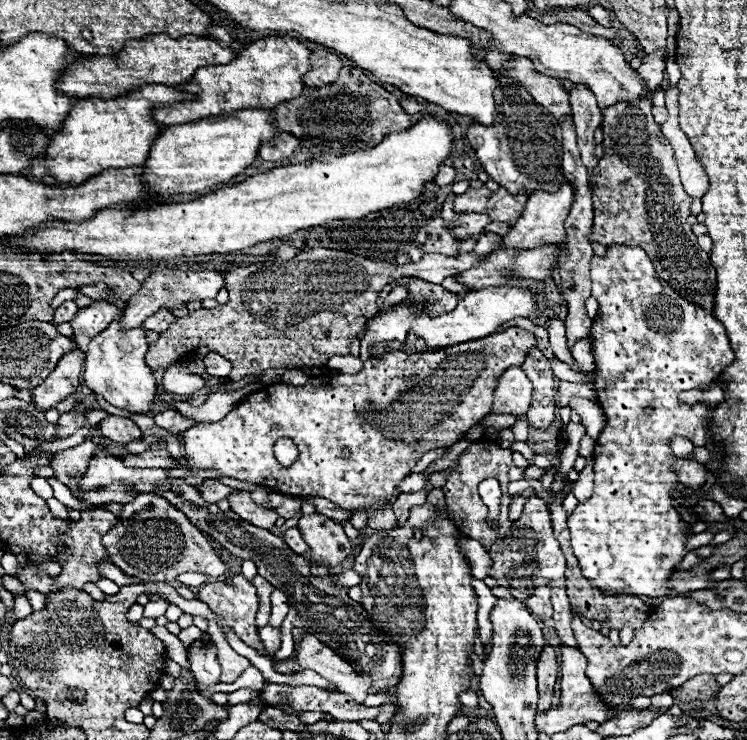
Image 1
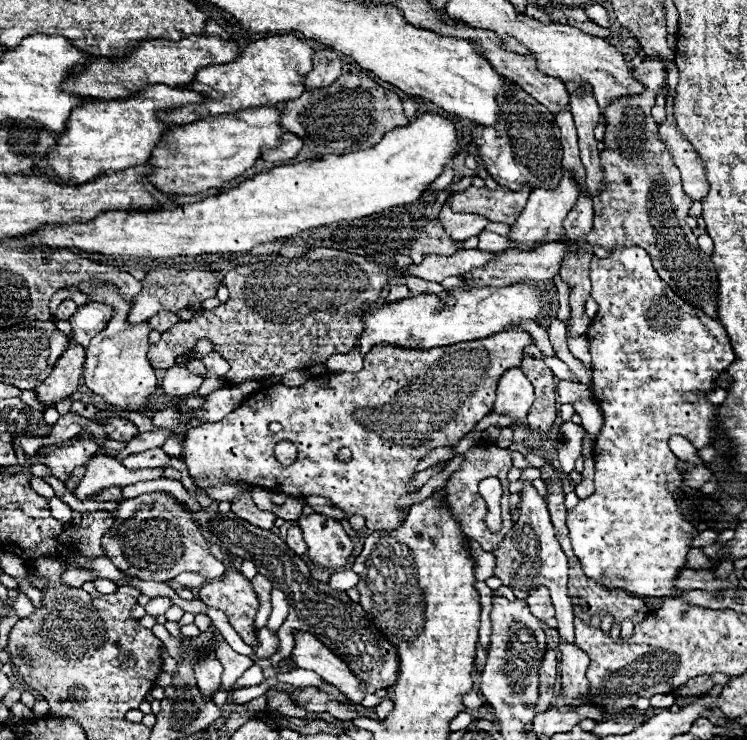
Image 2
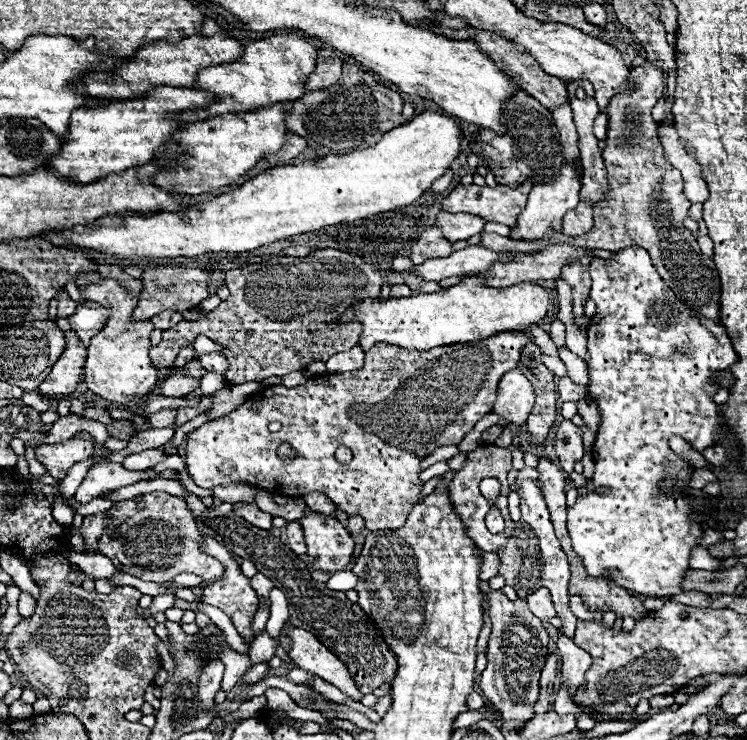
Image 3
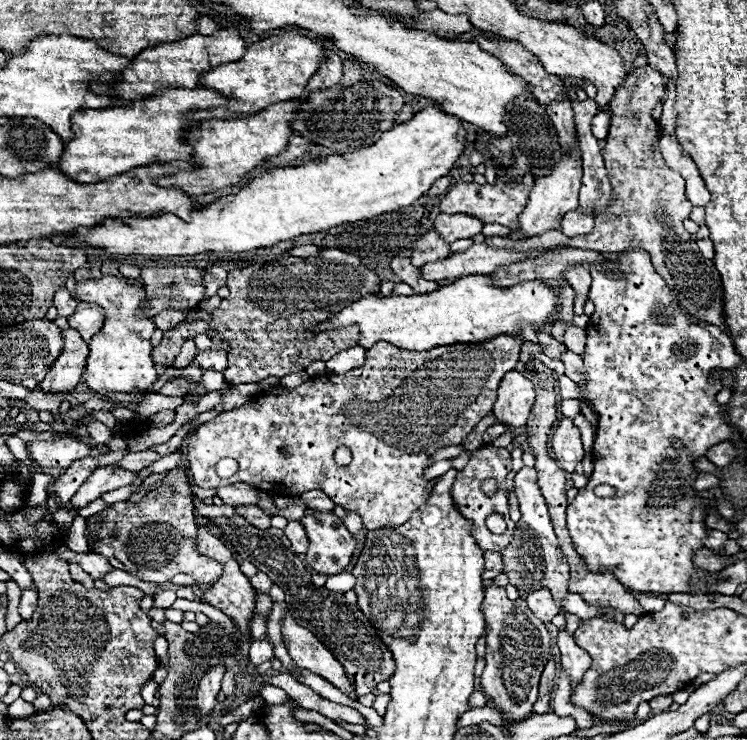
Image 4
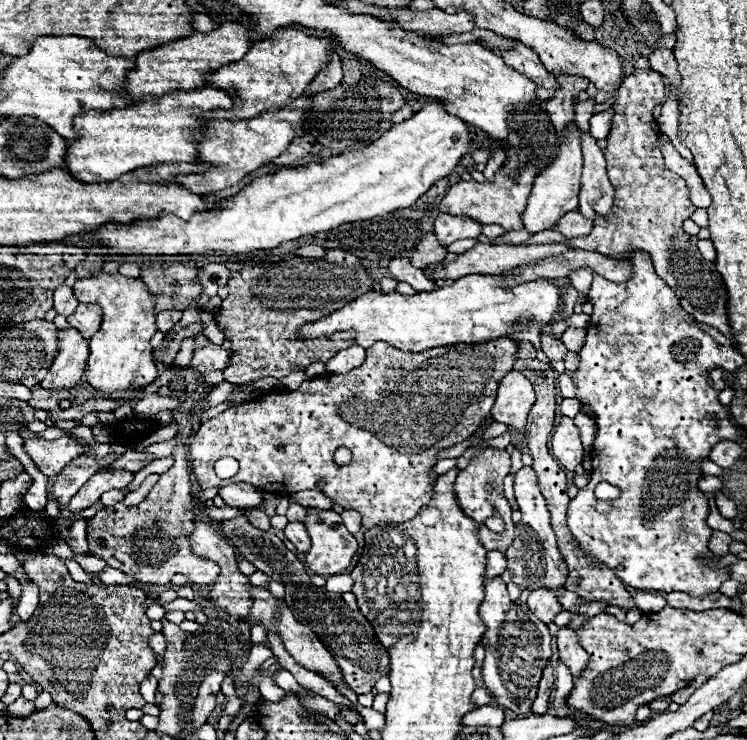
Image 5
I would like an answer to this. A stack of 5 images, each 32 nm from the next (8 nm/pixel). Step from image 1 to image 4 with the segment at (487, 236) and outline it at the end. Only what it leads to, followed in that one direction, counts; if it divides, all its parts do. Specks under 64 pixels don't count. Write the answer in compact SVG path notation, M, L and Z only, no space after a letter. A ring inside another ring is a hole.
M652 66L646 68L636 68L632 70L624 84L620 86L620 90L614 94L614 98L610 100L610 112L612 112L612 122L610 122L610 132L606 138L606 148L602 150L604 160L606 160L606 170L608 170L608 178L612 184L612 200L606 212L598 212L594 216L594 230L586 236L580 238L569 238L559 230L550 230L542 235L527 238L521 241L513 241L507 237L489 236L486 237L485 243L493 248L508 248L515 250L529 250L532 248L546 248L558 245L572 246L572 248L584 248L584 250L596 250L596 252L610 252L610 254L620 254L628 248L642 248L646 252L650 252L652 256L652 264L656 268L656 272L666 280L666 284L672 288L672 292L676 294L676 298L680 300L680 304L684 308L688 308L688 312L692 312L692 316L700 322L708 322L712 326L718 326L724 334L728 334L728 326L724 322L724 288L722 288L722 280L718 270L714 268L712 260L706 260L700 252L696 242L692 240L692 234L688 234L682 226L682 222L690 216L692 212L692 204L686 198L686 188L684 188L684 180L680 178L678 172L672 172L658 148L658 122L652 118L652 110L658 102L666 100L666 86L664 86L664 76L654 70ZM692 240L692 254L688 252L680 252L680 244L682 242L690 242Z

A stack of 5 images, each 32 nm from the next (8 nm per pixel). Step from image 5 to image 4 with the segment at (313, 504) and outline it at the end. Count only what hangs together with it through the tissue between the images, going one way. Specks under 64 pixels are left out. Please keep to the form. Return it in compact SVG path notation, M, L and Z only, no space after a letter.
M310 490L310 492L304 492L304 494L298 494L296 496L300 502L304 502L308 508L312 510L322 510L322 512L332 512L334 510L334 502L320 490Z

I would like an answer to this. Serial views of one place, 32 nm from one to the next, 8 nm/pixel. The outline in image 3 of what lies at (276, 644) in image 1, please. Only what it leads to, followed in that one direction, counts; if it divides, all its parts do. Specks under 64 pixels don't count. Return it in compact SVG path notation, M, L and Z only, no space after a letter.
M268 632L256 636L254 642L250 644L250 660L252 660L252 664L268 662L274 656L274 650L276 650L276 642L268 636Z

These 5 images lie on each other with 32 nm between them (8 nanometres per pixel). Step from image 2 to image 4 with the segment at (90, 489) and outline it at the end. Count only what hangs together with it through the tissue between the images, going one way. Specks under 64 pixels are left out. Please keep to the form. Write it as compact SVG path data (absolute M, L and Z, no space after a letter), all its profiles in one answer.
M102 466L102 468L96 468L90 474L90 478L72 496L70 508L72 510L84 508L90 502L98 500L104 492L110 492L110 490L116 490L116 488L122 488L122 486L128 486L134 480L136 480L136 472L128 472L128 470L118 468L118 466Z

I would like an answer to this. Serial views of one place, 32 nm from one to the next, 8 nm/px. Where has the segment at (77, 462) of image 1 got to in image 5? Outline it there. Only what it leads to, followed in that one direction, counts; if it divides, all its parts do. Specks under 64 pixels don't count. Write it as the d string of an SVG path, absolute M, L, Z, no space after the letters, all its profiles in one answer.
M38 436L24 440L24 452L34 460L38 470L46 476L56 476L62 472L72 458L88 454L84 444L78 444L70 436L58 440L42 440Z

